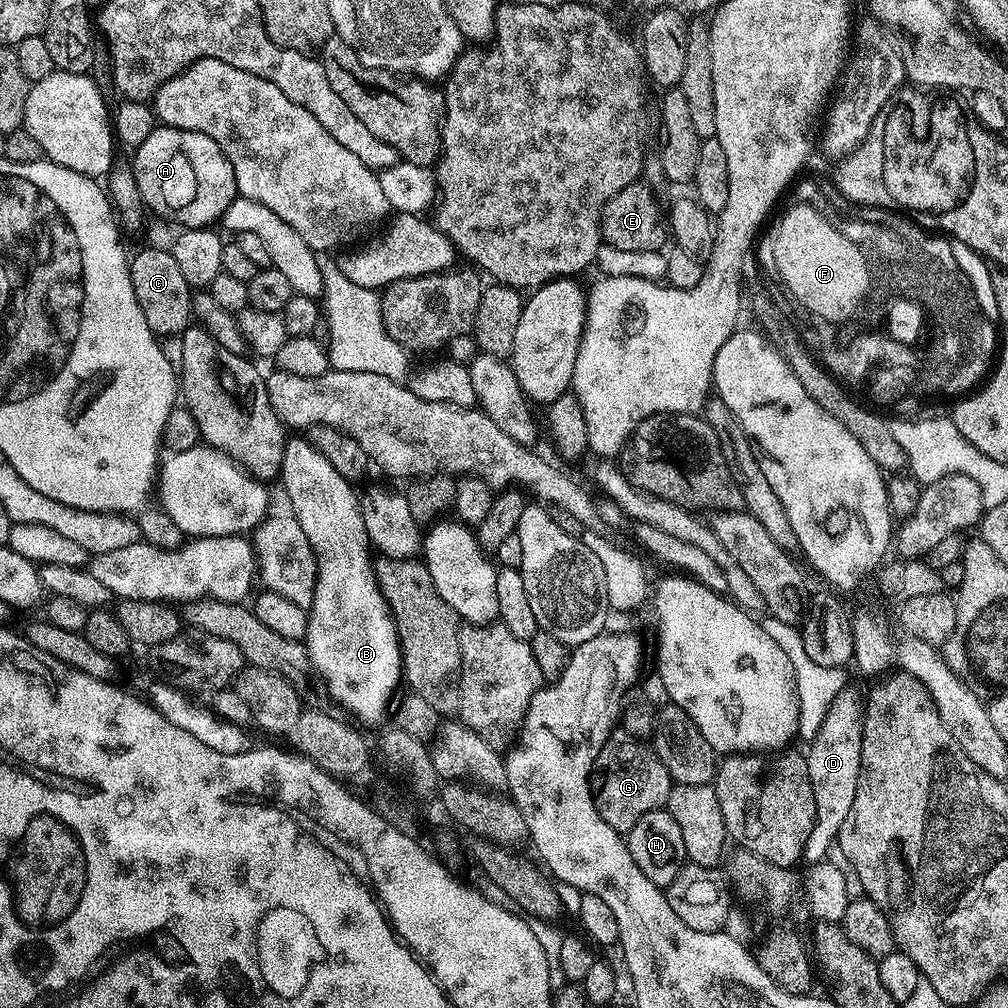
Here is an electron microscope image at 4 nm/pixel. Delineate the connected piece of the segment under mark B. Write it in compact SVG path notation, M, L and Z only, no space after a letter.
M307 438L289 439L288 445L284 447L284 458L280 467L279 483L284 483L284 492L288 495L288 504L291 515L295 516L298 526L302 526L302 534L306 534L306 538L310 542L310 546L316 555L316 585L314 586L314 602L312 607L308 609L308 635L306 637L306 647L308 657L312 659L313 669L328 690L328 695L344 709L349 717L357 716L361 720L359 723L364 724L380 724L384 720L384 715L388 712L388 703L392 700L392 695L396 692L396 687L402 684L402 651L400 648L401 636L397 632L396 619L392 616L391 609L388 608L388 602L382 590L380 583L376 580L376 569L374 567L374 552L368 542L366 534L366 526L362 522L362 514L360 506L361 497L356 496L353 485L346 478L342 478L342 474L338 474L338 470L334 470L334 466L330 466L330 462L326 462L326 458L322 458L322 454L318 454L318 450L314 450L314 446L310 446Z

